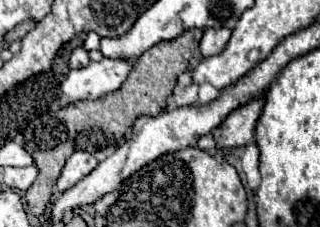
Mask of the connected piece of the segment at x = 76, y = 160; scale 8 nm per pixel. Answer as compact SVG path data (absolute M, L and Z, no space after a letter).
M75 151L67 159L67 163L65 163L63 171L61 171L61 177L57 179L57 191L63 193L63 191L71 189L83 177L87 177L95 167L97 167L97 159L91 153L87 153L87 151Z

